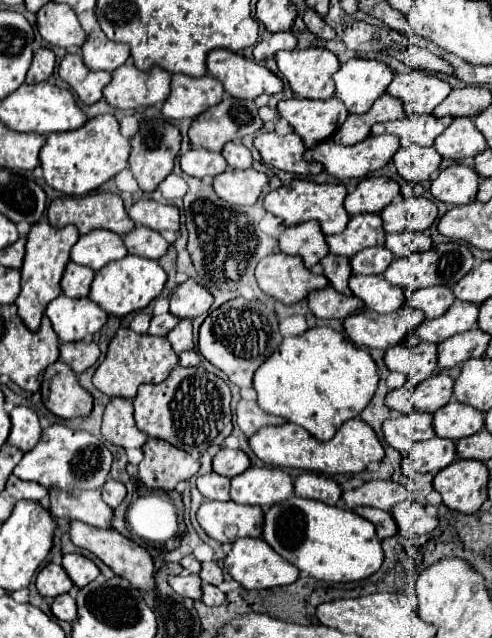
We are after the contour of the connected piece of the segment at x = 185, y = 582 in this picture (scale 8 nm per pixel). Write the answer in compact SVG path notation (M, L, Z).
M178 574L178 576L168 576L168 584L186 598L200 600L202 596L202 580L196 574Z

